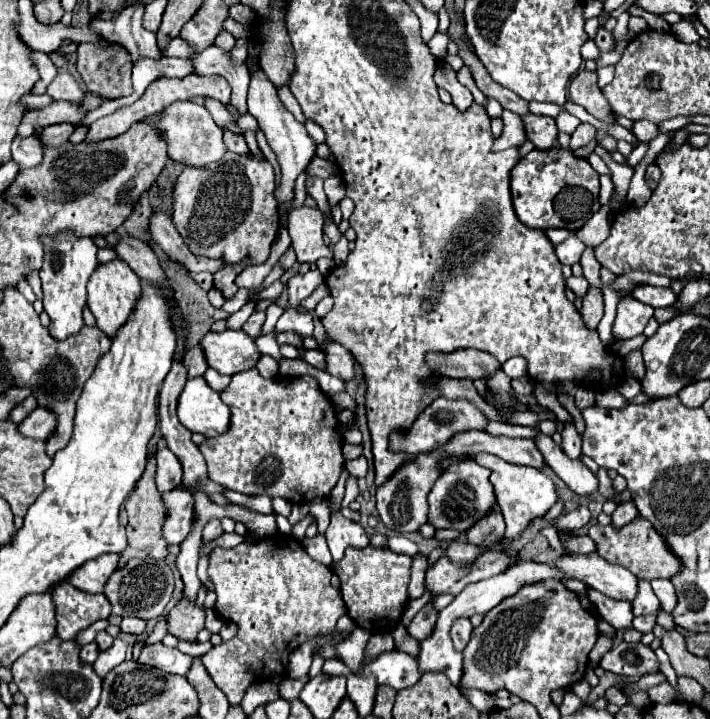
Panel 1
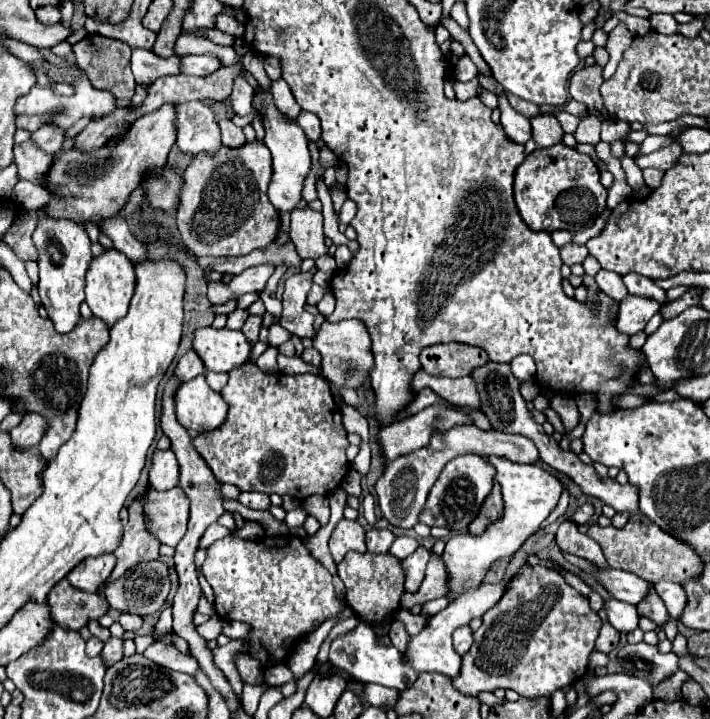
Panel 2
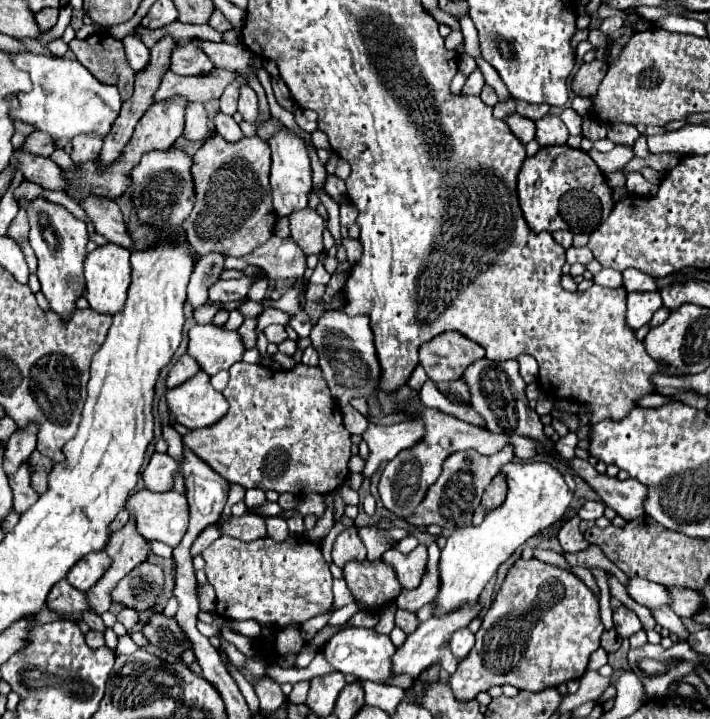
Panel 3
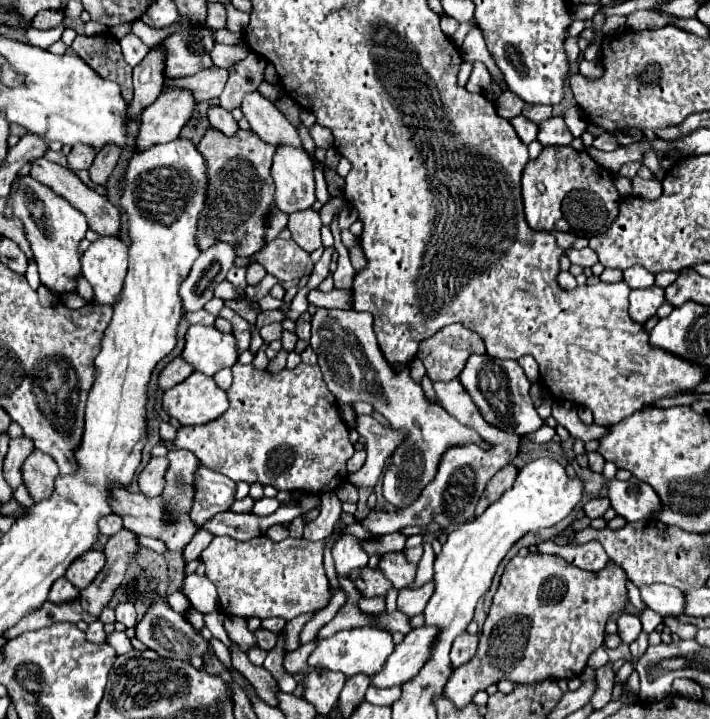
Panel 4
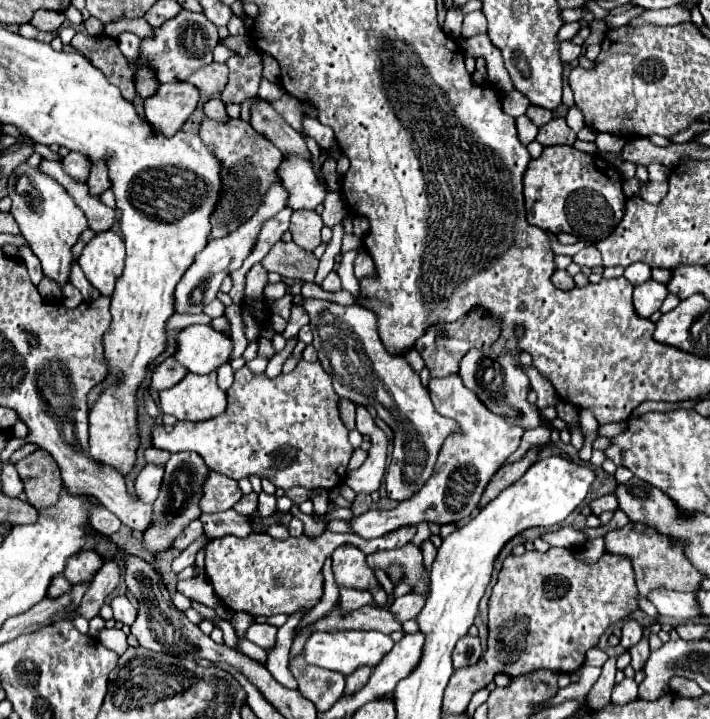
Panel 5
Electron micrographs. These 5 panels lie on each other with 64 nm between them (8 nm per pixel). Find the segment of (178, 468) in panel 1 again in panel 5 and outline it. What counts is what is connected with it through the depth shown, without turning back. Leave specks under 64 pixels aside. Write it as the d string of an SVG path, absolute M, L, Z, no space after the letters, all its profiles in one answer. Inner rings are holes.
M146 464L144 470L138 474L136 478L136 494L140 496L140 500L152 504L160 492L160 484L162 484L162 474L164 474L164 466L162 464Z

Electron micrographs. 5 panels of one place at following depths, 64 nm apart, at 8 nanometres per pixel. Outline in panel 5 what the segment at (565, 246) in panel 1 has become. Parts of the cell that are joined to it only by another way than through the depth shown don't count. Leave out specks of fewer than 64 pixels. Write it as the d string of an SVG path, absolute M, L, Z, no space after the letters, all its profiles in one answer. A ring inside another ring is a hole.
M588 244L586 248L582 248L580 252L576 252L572 256L572 260L578 264L578 266L588 266L588 268L594 268L594 266L600 266L602 260L600 260L600 252L596 252L596 248L592 244Z

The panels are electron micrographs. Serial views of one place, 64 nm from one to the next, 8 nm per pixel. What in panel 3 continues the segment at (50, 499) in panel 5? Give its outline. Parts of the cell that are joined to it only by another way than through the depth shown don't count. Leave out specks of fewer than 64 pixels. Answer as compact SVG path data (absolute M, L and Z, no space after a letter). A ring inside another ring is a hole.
M32 454L30 462L32 462L32 486L38 494L42 494L48 488L46 474L48 474L48 468L52 468L52 462L42 454Z

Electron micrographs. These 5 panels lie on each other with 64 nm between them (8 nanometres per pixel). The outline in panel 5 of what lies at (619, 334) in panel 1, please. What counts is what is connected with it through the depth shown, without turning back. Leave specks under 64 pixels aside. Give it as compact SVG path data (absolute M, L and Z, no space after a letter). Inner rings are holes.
M648 280L648 282L644 282L644 286L640 284L634 288L634 296L632 296L634 312L640 318L650 318L656 310L660 310L666 296L668 296L668 290L664 284Z

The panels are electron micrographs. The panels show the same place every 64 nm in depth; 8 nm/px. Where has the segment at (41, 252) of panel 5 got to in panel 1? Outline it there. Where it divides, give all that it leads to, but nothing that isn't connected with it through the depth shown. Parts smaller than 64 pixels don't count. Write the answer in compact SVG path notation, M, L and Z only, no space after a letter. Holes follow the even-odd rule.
M64 232L60 236L54 236L52 240L44 240L44 248L46 254L40 278L44 290L44 310L50 316L48 330L54 340L66 340L68 336L80 332L84 326L82 310L86 306L86 284L92 272L98 268L98 248L92 240L72 236L72 232Z

